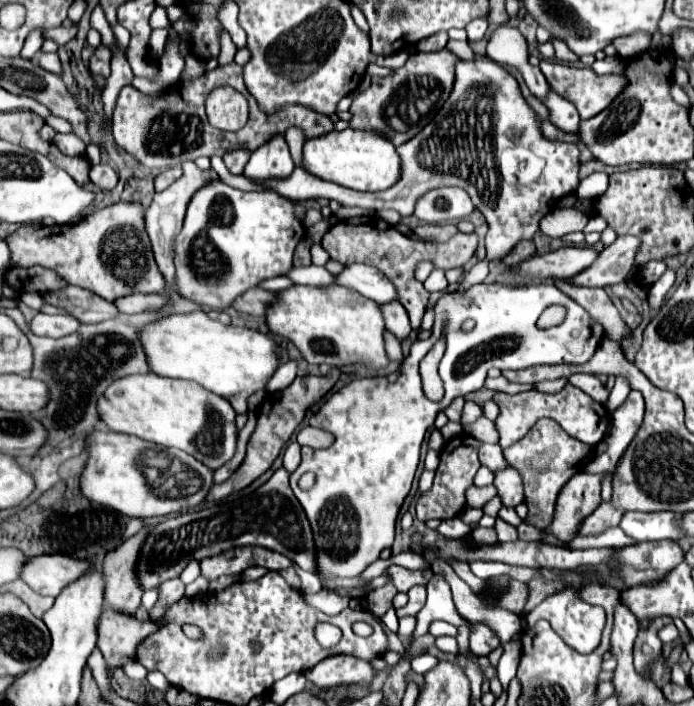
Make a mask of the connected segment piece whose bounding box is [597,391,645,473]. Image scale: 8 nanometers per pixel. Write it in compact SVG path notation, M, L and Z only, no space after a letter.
M631 391L627 401L617 411L613 411L611 429L605 435L607 451L601 457L597 457L599 469L609 469L611 473L617 471L617 463L627 451L629 443L635 439L643 423L643 415L645 415L643 395L639 391Z

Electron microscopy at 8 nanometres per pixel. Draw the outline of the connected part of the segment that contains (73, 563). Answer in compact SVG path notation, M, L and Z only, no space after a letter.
M39 555L31 557L25 565L21 579L37 593L57 597L69 583L83 577L93 567L87 559L75 559L69 555Z

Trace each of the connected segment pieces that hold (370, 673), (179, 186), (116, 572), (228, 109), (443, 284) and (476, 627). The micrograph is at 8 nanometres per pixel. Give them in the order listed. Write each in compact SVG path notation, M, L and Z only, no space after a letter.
M351 655L329 657L317 667L305 671L305 679L319 689L339 687L339 685L359 685L369 687L373 683L375 671L369 663L353 659Z
M185 161L183 171L185 171L183 177L177 179L177 181L175 181L171 187L167 187L165 191L157 193L155 199L153 199L153 203L151 203L149 209L145 211L145 229L147 229L149 241L151 241L151 249L153 249L157 267L159 267L159 271L161 271L161 275L165 277L167 283L173 283L173 275L175 275L175 267L173 267L173 239L175 239L175 235L181 231L187 203L189 203L191 195L197 191L197 187L205 185L205 181L217 179L217 175L215 175L213 171L211 171L211 173L203 173L201 169L195 167L193 161Z
M145 527L143 531L139 531L133 539L127 539L121 547L113 549L107 553L105 561L103 561L103 581L105 581L105 607L115 609L119 613L125 613L129 617L135 617L139 603L141 603L141 595L143 591L137 591L137 579L133 579L133 563L137 563L137 547L141 547L141 539L145 539L145 531L149 527Z
M229 85L207 93L205 109L209 123L223 131L237 131L247 123L247 99Z
M433 271L429 277L427 277L427 281L425 281L425 289L429 291L429 293L441 293L441 291L445 291L447 289L447 279L445 279L445 273L443 271Z
M473 623L471 625L471 651L481 657L481 655L489 655L493 649L499 647L499 639L497 635L487 627L487 625L481 625L481 623Z

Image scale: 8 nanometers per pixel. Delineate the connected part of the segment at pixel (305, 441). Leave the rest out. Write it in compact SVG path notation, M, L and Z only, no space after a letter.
M303 427L297 433L297 441L299 445L309 445L313 449L323 449L329 447L333 443L333 435L323 431L323 429L315 429L315 427Z

